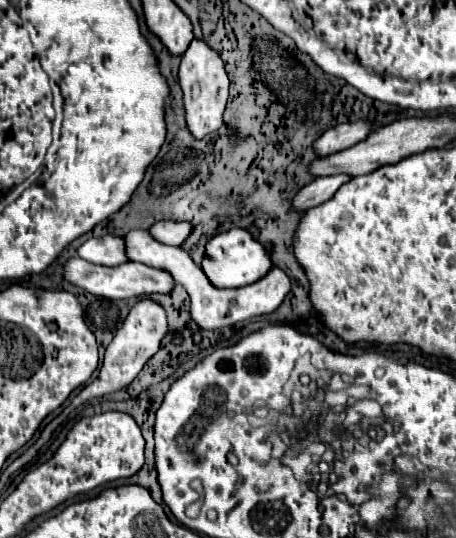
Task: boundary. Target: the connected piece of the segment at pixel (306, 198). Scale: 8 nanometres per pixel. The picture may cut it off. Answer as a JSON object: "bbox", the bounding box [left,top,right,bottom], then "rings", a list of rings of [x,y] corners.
{"bbox":[293,174,353,210],"rings":[[[335,174],[335,176],[325,176],[325,178],[317,178],[315,182],[311,182],[307,188],[299,190],[299,194],[293,200],[293,206],[297,210],[307,210],[313,206],[319,206],[327,200],[331,200],[335,196],[335,192],[347,184],[349,180],[353,180],[353,176],[347,174]]]}

